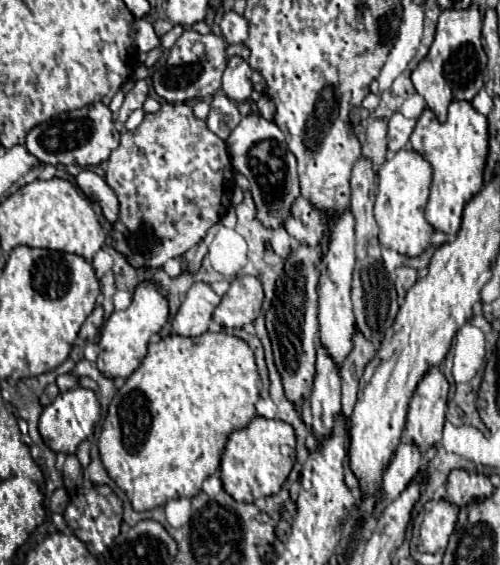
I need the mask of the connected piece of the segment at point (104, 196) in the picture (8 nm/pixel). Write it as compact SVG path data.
M83 169L75 179L77 179L77 185L83 189L83 193L91 201L101 205L105 219L113 225L119 217L119 201L117 201L117 195L113 193L113 189L105 183L105 179L89 169Z

